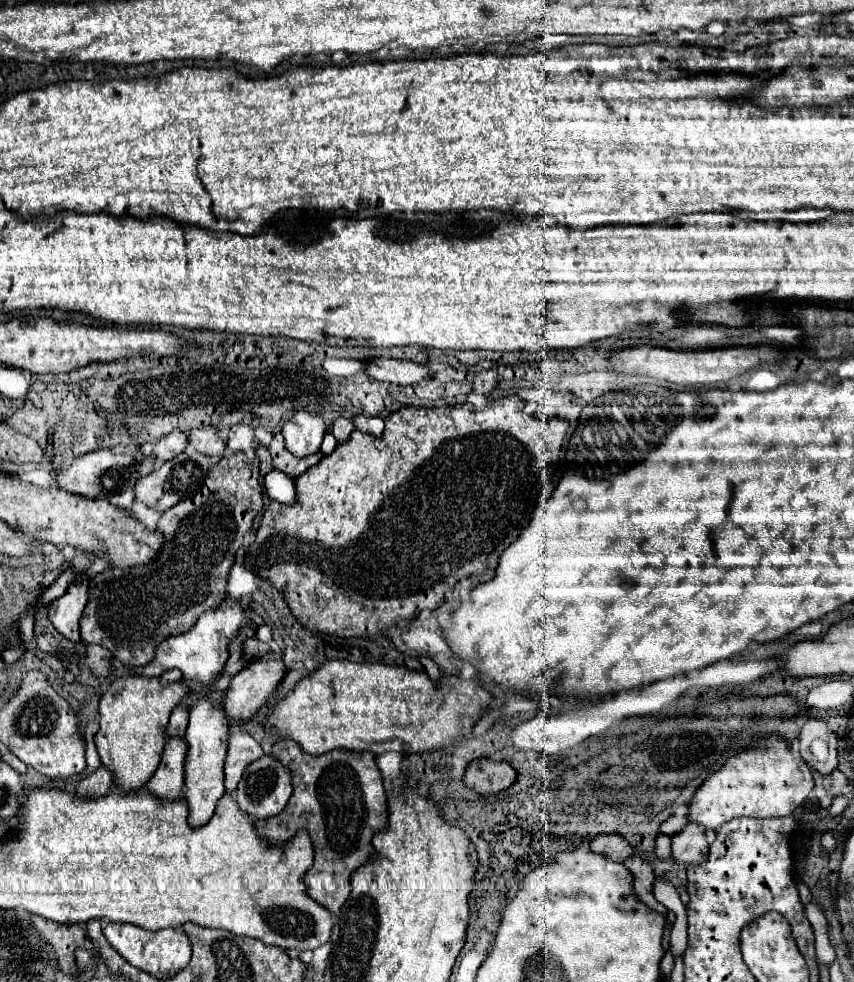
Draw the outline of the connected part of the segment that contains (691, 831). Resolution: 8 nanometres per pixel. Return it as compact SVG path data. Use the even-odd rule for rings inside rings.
M692 821L672 837L672 855L680 865L702 863L708 857L708 841L704 829L700 825L692 825Z

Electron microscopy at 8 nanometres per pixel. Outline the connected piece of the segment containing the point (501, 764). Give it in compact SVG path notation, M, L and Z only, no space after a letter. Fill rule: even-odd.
M480 757L470 761L464 783L478 791L480 795L494 795L498 791L508 789L516 779L516 771L506 761L494 761L488 757Z

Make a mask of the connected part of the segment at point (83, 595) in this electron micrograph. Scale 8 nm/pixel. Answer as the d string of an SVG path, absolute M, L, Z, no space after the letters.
M80 571L68 591L48 605L52 625L70 641L80 641L80 617L88 603L88 587L90 577Z

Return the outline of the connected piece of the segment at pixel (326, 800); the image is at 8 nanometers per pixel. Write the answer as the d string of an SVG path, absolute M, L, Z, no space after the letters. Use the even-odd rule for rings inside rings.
M292 741L276 743L272 747L272 753L278 755L282 763L286 763L286 767L292 769L294 793L282 813L270 819L258 819L256 829L266 841L274 841L276 845L282 841L288 841L298 829L306 829L310 833L310 839L316 851L316 861L304 877L308 885L308 895L334 913L344 905L344 901L350 895L350 873L356 867L364 865L370 859L370 851L374 851L370 845L372 835L386 825L386 793L384 793L380 771L374 763L374 755L368 751L358 753L358 751L348 751L348 749L336 749L324 755L310 755L298 749L298 745Z

